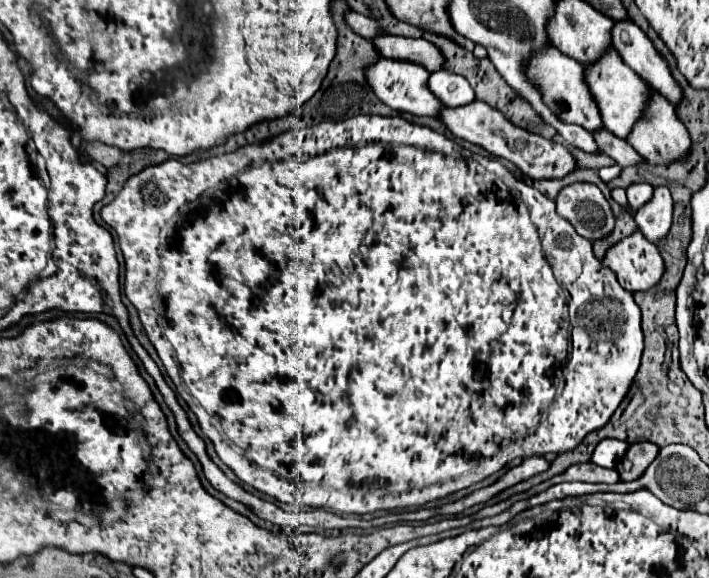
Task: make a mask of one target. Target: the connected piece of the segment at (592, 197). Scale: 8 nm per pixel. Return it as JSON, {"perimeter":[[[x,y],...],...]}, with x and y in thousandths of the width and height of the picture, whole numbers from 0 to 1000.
{"perimeter":[[[810,317],[795,324],[784,341],[787,369],[801,379],[812,403],[843,417],[866,400],[866,369],[849,337],[849,330],[835,317]]]}

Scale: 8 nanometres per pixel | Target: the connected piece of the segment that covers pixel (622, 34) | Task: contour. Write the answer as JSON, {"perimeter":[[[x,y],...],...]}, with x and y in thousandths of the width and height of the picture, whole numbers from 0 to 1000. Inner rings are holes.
{"perimeter":[[[869,36],[863,67],[866,67],[866,85],[872,88],[872,95],[877,99],[877,106],[889,119],[894,119],[922,157],[934,161],[934,168],[939,168],[939,175],[945,175],[951,185],[956,185],[959,175],[962,175],[962,151],[948,133],[945,116],[942,116],[942,106],[925,88],[922,74],[911,64],[911,57],[897,40],[891,40],[891,36]]]}

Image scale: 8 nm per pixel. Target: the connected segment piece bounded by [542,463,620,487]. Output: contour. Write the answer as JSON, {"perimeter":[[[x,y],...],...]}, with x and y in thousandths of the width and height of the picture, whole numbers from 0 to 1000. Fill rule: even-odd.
{"perimeter":[[[821,801],[821,804],[807,804],[804,811],[798,811],[793,822],[776,829],[773,836],[767,836],[764,843],[776,843],[784,836],[795,836],[795,832],[824,832],[824,836],[872,836],[872,815],[869,811],[852,811],[843,808],[838,801]]]}

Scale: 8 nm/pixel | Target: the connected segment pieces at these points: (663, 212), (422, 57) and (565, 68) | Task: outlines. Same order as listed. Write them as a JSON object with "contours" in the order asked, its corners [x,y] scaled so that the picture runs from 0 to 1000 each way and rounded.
{"contours":[[[[925,324],[920,348],[897,365],[897,389],[917,420],[939,413],[948,393],[948,341],[942,324]]],[[[542,61],[542,64],[530,64],[525,74],[539,92],[539,99],[590,109],[590,112],[601,116],[601,123],[606,123],[606,126],[621,123],[626,116],[623,92],[606,71]]],[[[773,81],[759,92],[759,99],[745,102],[745,130],[750,140],[764,154],[770,182],[795,209],[824,220],[827,227],[838,230],[838,223],[849,223],[849,202],[843,178],[838,175],[827,140],[824,140],[824,116],[815,112],[815,106],[798,99],[795,92],[787,92],[787,85]]]]}

